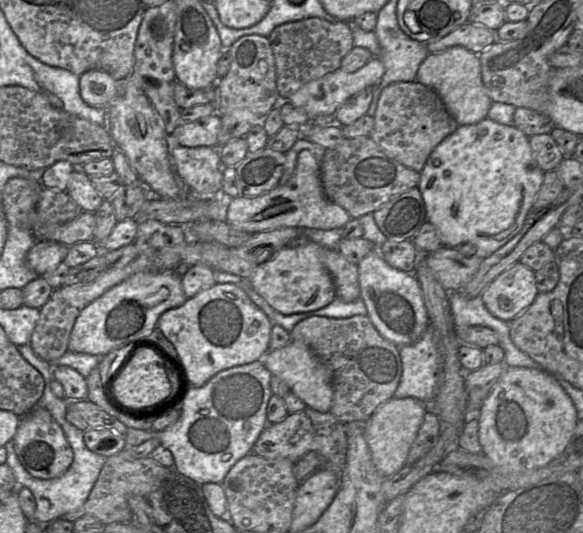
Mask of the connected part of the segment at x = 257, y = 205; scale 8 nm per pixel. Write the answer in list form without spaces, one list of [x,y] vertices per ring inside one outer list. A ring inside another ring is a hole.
[[[302,150],[296,162],[291,178],[284,185],[277,185],[272,190],[257,197],[237,196],[227,201],[226,222],[238,231],[256,233],[276,228],[298,227],[330,230],[344,228],[351,219],[349,213],[332,202],[325,194],[321,181],[321,168],[309,150]]]

